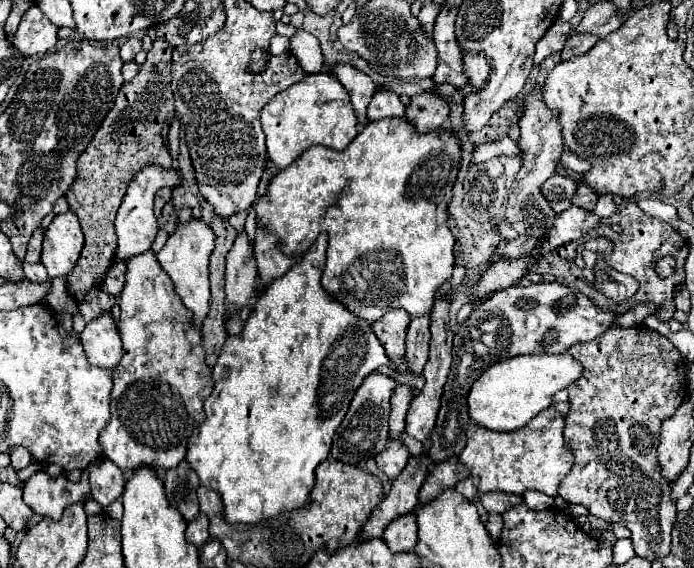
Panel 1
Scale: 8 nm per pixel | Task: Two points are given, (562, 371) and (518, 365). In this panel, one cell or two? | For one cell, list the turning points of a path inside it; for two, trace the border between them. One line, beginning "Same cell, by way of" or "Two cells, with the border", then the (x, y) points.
Same cell, by way of (541, 364)

